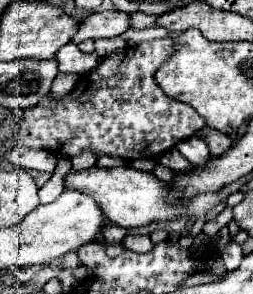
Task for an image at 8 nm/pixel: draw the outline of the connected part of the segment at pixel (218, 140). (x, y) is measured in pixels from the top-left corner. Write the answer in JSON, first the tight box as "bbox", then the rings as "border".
{"bbox":[197,126,233,156],"border":[[[205,126],[197,136],[207,142],[211,156],[219,156],[233,146],[233,140],[229,136],[225,136],[223,132],[217,132],[215,128],[209,128],[209,126]]]}

